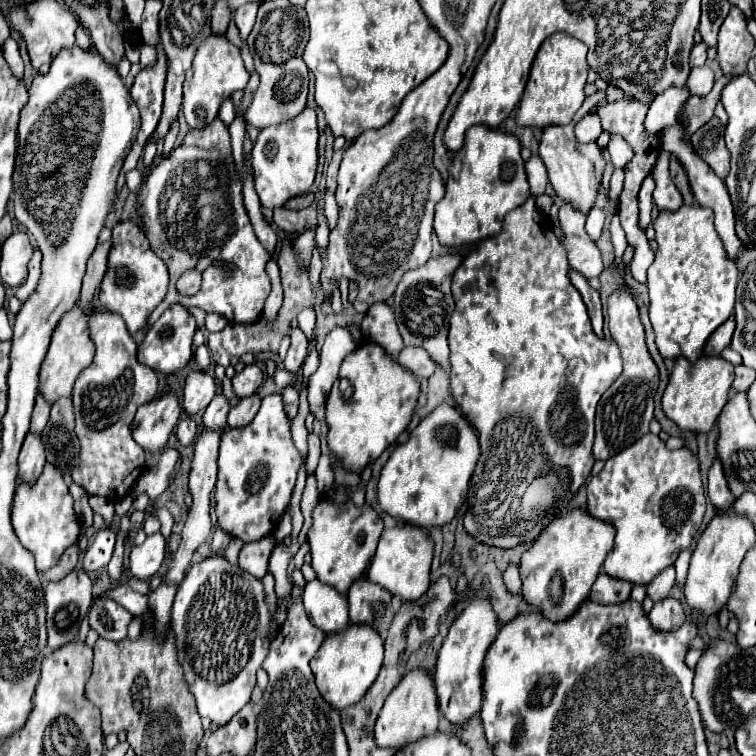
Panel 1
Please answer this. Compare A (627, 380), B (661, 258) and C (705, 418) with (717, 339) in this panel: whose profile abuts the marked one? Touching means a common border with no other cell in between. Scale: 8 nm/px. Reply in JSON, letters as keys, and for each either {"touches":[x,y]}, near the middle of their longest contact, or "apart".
{"A":"apart","B":{"touches":[714,331]},"C":{"touches":[712,355]}}

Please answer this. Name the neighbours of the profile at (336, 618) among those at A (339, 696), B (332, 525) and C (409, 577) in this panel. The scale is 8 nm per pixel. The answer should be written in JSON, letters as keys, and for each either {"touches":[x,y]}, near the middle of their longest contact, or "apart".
{"A":{"touches":[339,631]},"B":{"touches":[330,585]},"C":"apart"}

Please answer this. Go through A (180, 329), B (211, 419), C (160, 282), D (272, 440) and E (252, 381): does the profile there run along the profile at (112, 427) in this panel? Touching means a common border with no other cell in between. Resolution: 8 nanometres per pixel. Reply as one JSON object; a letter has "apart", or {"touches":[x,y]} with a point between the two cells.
{"A":{"touches":[143,364]},"B":"apart","C":{"touches":[120,317]},"D":"apart","E":"apart"}

